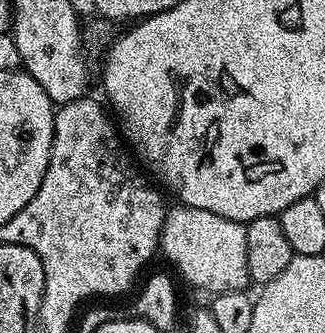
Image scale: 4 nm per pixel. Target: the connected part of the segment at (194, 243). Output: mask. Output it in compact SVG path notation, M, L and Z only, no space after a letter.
M179 204L173 205L165 213L164 227L160 233L159 249L176 265L175 273L185 278L192 286L200 290L209 290L215 296L231 290L244 290L249 285L248 269L246 268L246 232L244 226L234 224L222 216L214 216L214 212L202 212L202 208L190 208Z

